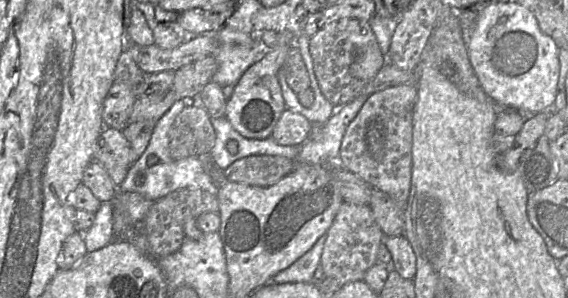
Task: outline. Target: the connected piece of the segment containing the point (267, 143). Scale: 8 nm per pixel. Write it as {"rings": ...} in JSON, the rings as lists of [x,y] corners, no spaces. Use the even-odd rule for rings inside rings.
{"rings":[[[224,117],[211,118],[216,133],[210,159],[225,170],[235,161],[253,155],[284,156],[296,160],[301,146],[282,146],[272,138],[249,139],[239,134]]]}

